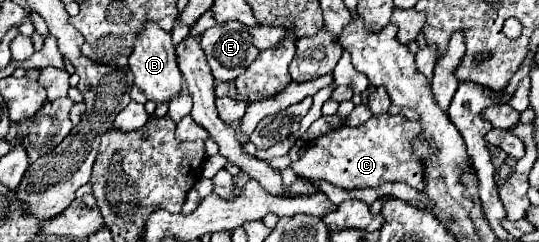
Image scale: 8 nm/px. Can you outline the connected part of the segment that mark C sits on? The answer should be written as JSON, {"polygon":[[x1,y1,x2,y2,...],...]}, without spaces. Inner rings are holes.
{"polygon":[[386,113,373,116,368,123,360,127,342,125,340,129,314,139,306,145,304,155,290,167,298,177,324,179,342,189,382,187,384,183,400,181,422,191,422,162,413,157,412,147,420,131,422,128,417,121,408,121,402,115]]}

